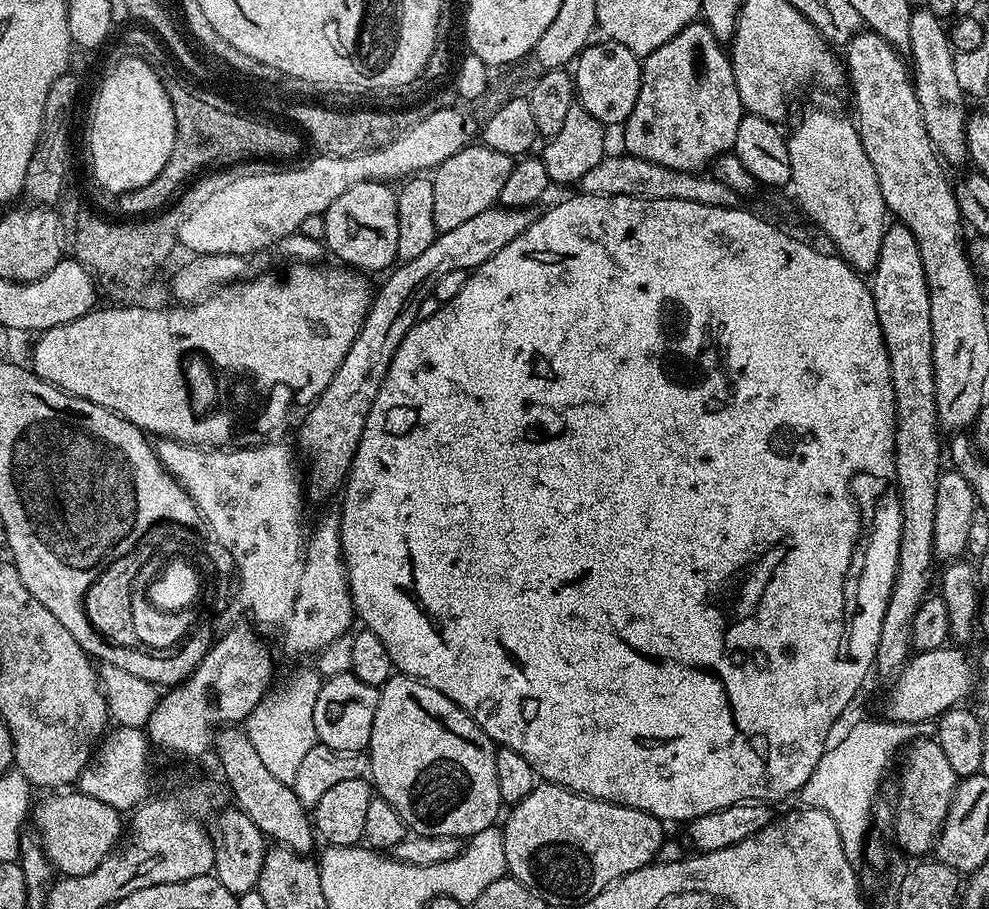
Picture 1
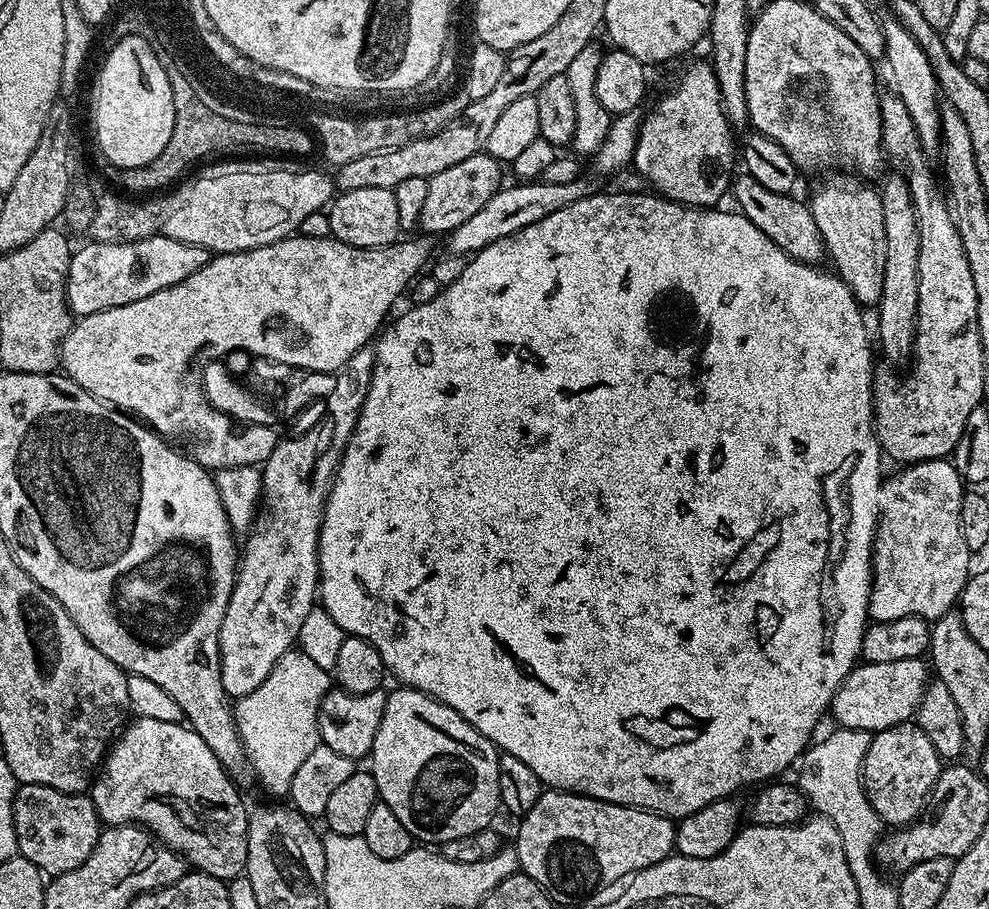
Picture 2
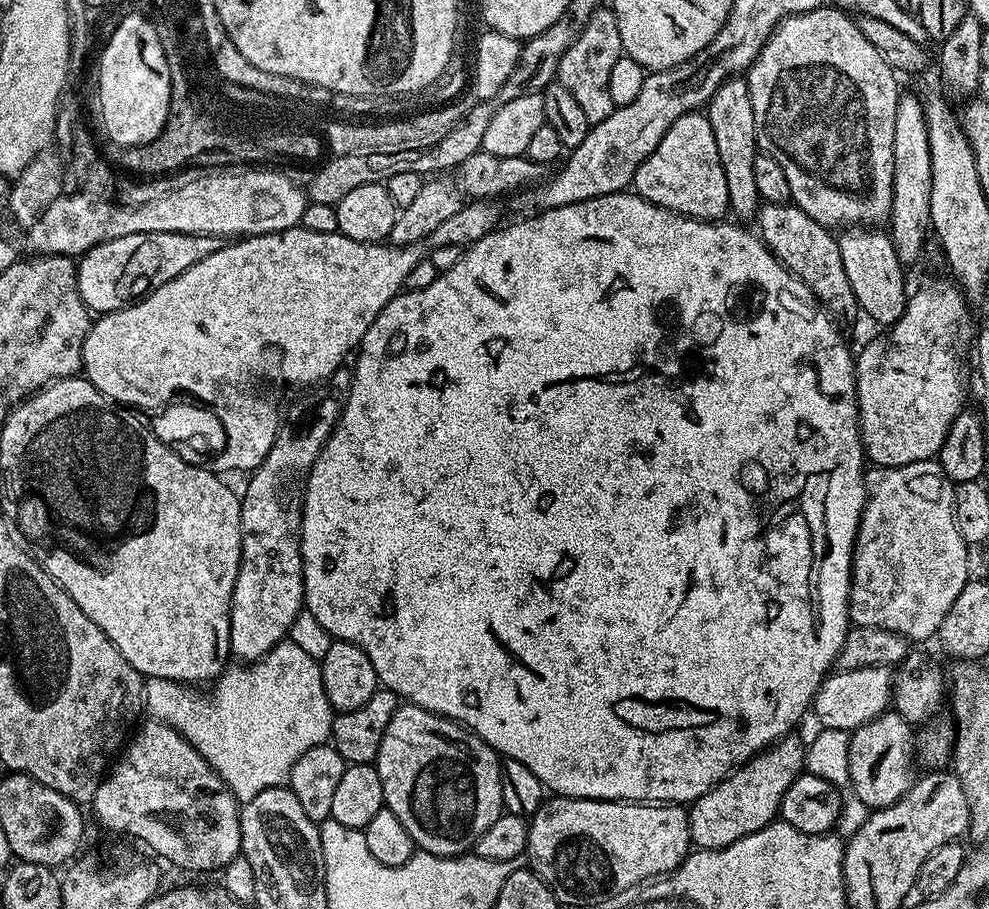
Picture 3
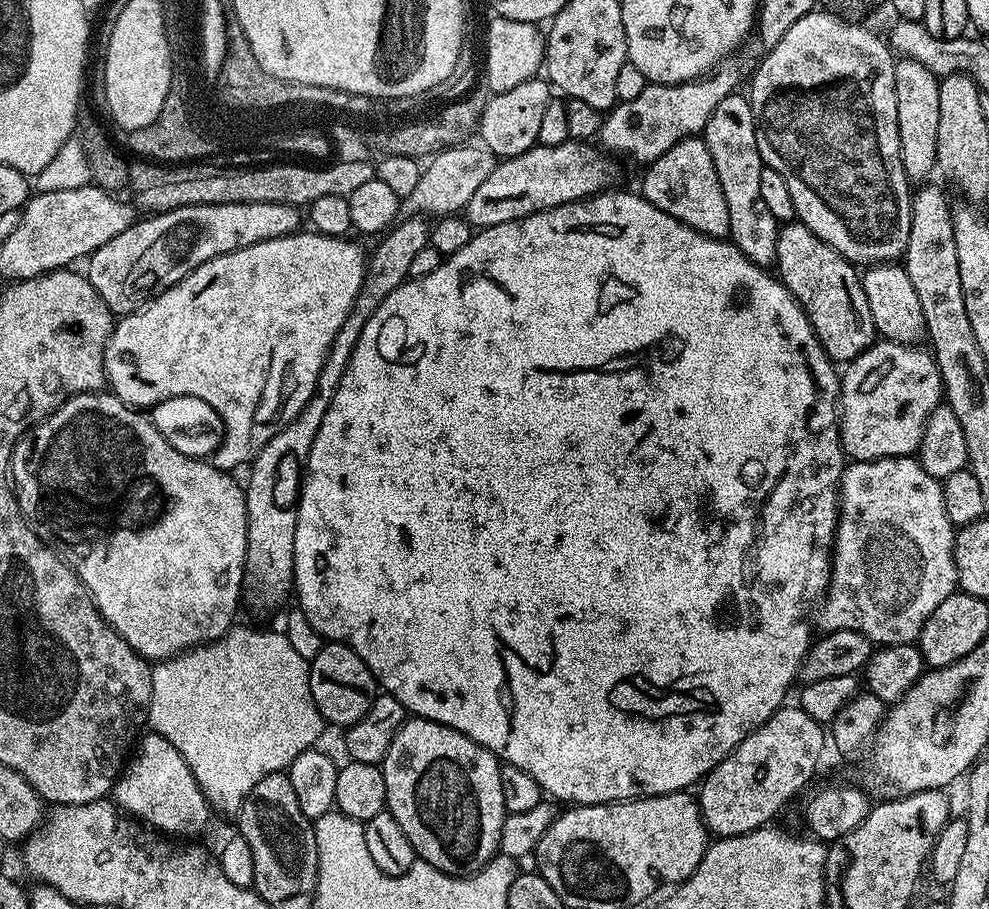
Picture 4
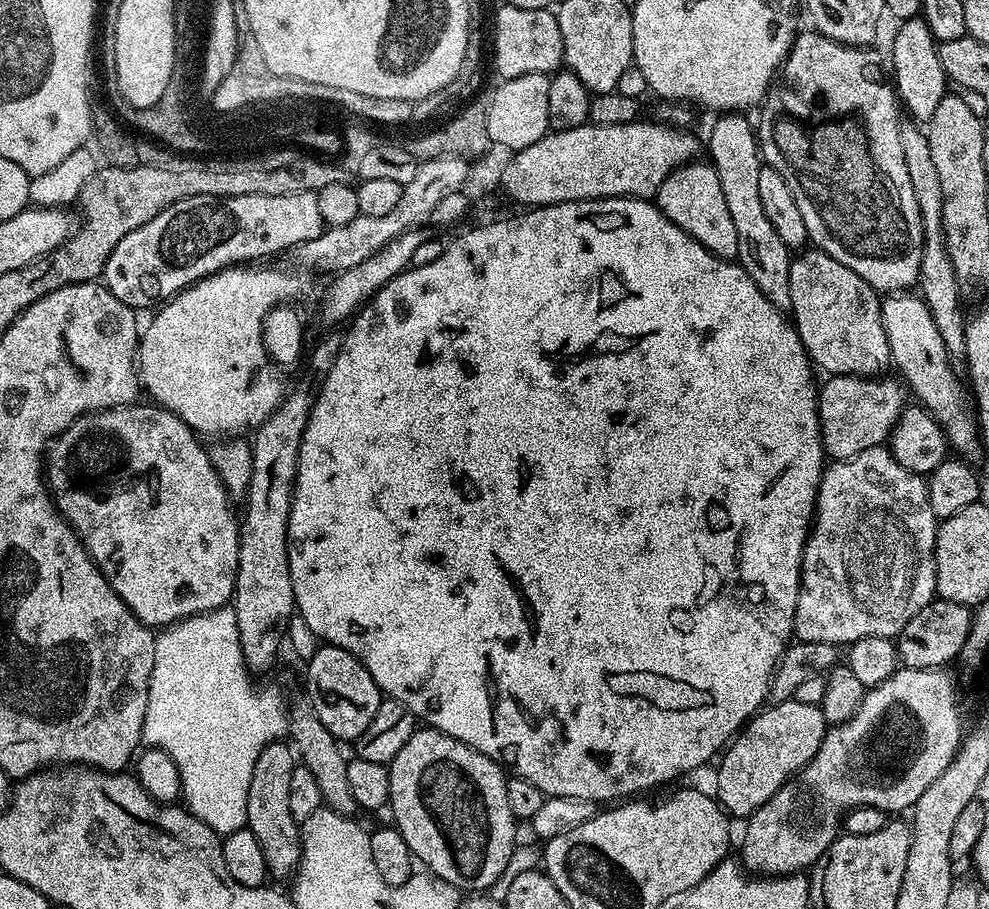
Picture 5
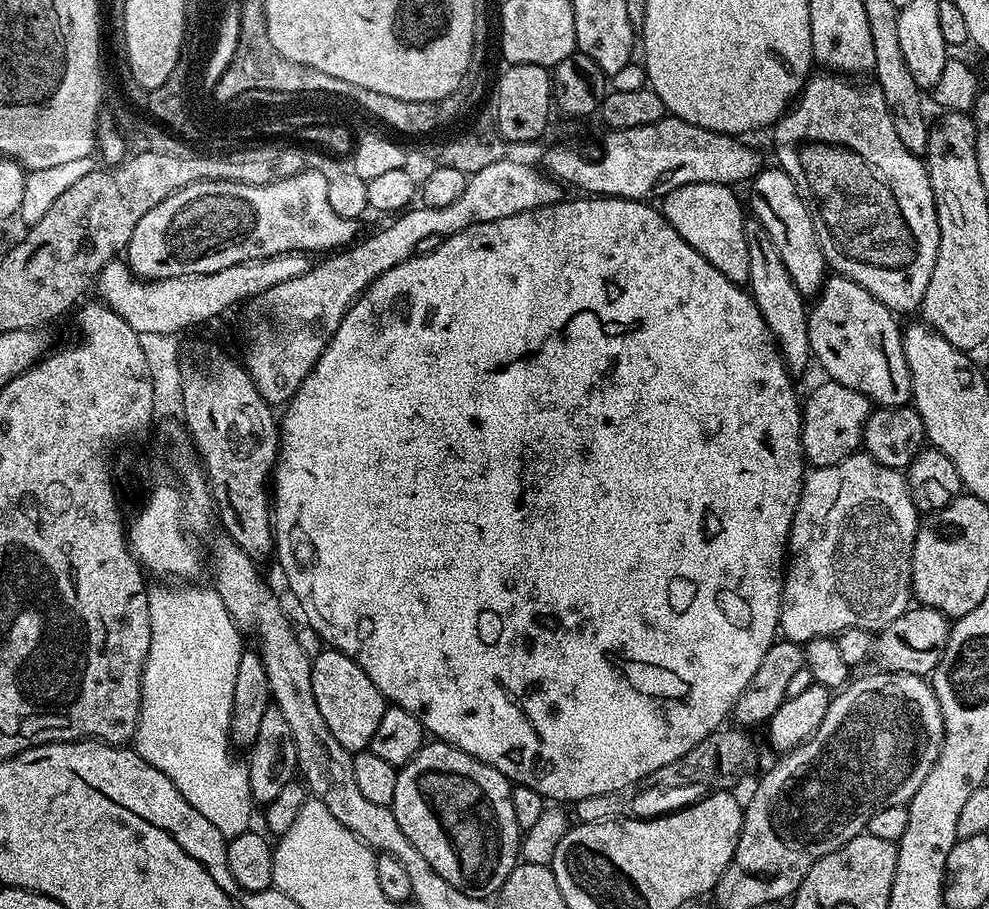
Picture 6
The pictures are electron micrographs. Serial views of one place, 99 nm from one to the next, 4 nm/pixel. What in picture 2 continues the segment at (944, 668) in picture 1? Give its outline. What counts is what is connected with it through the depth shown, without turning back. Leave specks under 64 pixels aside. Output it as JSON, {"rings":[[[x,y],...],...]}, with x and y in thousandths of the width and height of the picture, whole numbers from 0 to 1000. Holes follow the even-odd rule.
{"rings":[[[916,724],[912,728],[867,729],[856,746],[847,755],[841,769],[839,788],[851,801],[885,807],[900,799],[917,796],[926,787],[934,758],[940,751],[940,735],[933,725]]]}

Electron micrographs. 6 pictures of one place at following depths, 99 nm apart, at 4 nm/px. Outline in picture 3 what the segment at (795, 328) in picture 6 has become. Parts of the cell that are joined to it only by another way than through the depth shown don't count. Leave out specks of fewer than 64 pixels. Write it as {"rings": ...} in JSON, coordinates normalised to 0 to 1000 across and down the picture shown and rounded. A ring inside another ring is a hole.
{"rings":[[[741,86],[722,103],[714,117],[714,127],[718,143],[722,143],[722,157],[726,161],[726,174],[730,174],[730,187],[734,187],[734,209],[739,237],[745,243],[756,244],[768,232],[769,219],[766,205],[762,201],[762,174],[766,169],[764,162],[764,140],[762,139],[762,117],[758,117],[758,99],[755,87]]]}

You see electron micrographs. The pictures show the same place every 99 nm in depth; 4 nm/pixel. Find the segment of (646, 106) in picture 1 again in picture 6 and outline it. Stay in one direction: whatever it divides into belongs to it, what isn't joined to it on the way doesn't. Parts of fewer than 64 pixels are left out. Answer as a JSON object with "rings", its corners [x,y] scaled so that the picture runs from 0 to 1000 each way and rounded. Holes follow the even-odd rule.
{"rings":[[[722,200],[686,205],[686,209],[677,209],[677,213],[670,216],[669,232],[673,244],[677,244],[677,249],[681,249],[681,253],[686,253],[686,257],[690,257],[718,293],[738,306],[738,310],[752,315],[758,301],[758,278],[754,276],[752,252],[754,231],[749,217],[747,220],[740,211],[743,210],[737,204]]]}

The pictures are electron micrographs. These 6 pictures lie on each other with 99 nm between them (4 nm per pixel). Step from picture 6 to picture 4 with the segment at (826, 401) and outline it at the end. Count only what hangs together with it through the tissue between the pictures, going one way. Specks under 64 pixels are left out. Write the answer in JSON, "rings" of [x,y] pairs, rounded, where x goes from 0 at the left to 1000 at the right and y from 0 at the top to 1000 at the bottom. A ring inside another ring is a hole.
{"rings":[[[887,373],[868,394],[852,402],[847,461],[849,485],[858,507],[891,506],[929,498],[940,455],[952,443],[954,421],[937,382]]]}

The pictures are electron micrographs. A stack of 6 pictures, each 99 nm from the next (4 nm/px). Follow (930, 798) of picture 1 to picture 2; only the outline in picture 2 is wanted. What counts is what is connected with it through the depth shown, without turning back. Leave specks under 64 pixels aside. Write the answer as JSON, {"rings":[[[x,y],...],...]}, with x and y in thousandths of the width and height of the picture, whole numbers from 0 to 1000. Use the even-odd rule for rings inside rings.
{"rings":[[[929,796],[900,799],[882,810],[874,831],[874,872],[895,908],[922,906],[935,892],[951,848],[952,833]]]}

